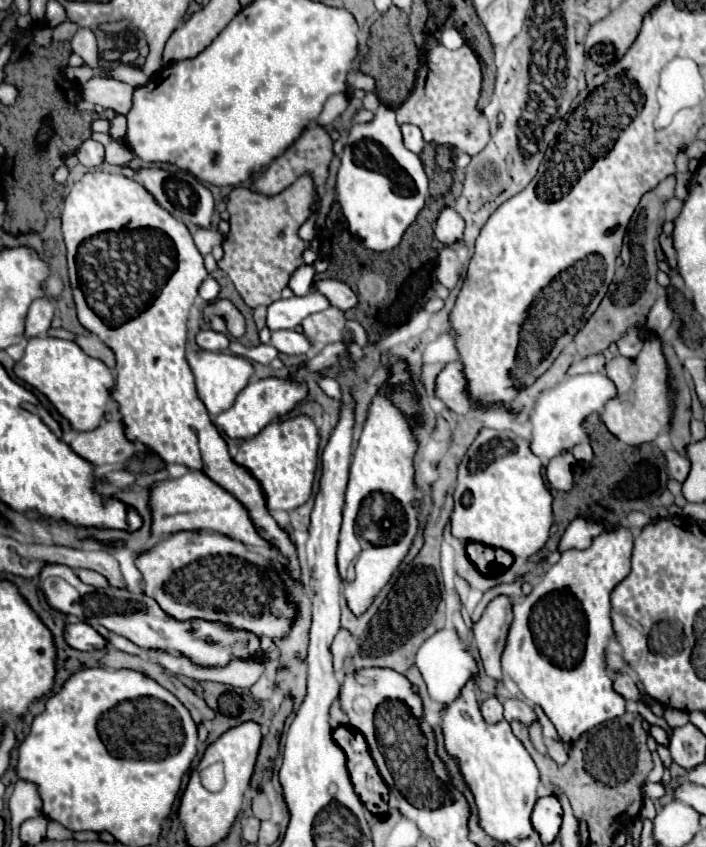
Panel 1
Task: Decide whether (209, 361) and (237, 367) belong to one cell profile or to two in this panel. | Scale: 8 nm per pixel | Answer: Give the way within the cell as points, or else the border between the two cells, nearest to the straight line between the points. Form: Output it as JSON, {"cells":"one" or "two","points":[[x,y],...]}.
{"cells":"one","points":[[210,359]]}

